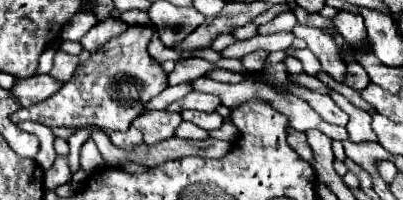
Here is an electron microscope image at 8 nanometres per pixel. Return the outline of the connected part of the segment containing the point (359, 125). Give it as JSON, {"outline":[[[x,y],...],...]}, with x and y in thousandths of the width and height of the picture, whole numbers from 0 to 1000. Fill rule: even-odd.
{"outline":[[[866,505],[829,510],[868,585],[859,645],[873,710],[888,710],[888,665],[926,660],[921,635],[923,590],[916,565],[876,530]]]}

